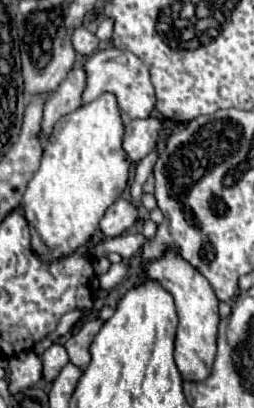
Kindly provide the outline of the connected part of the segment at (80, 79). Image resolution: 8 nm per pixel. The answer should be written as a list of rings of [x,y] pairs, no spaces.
[[[76,66],[68,72],[66,80],[58,86],[58,90],[52,94],[52,98],[44,106],[44,120],[42,120],[44,138],[52,134],[52,126],[58,122],[62,114],[72,112],[76,110],[76,106],[82,104],[84,88],[86,88],[86,70],[82,66]]]

